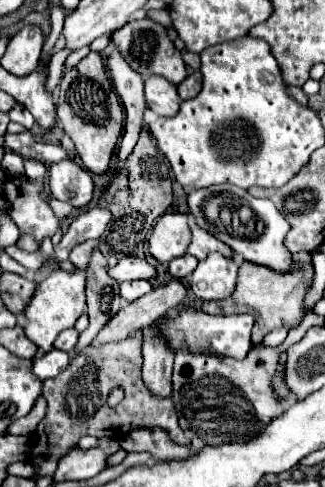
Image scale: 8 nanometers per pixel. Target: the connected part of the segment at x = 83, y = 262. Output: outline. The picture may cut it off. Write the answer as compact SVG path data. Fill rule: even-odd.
M93 240L93 244L79 244L77 248L73 248L73 252L71 252L69 260L73 262L73 266L77 266L77 268L81 268L81 270L85 270L85 268L87 268L87 264L89 264L89 256L91 256L91 252L93 252L97 246L99 246L99 242L97 242L97 240Z

